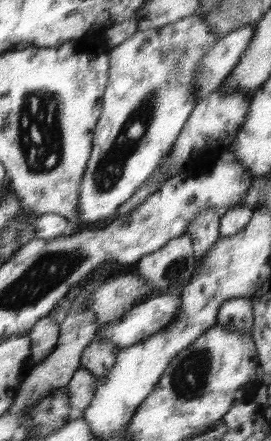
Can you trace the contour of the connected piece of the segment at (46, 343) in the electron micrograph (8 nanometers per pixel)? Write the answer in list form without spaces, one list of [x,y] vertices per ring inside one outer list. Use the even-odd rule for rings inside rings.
[[[50,315],[44,316],[28,332],[31,337],[31,358],[34,363],[42,361],[54,347],[58,345],[61,332],[60,322],[54,321]]]

